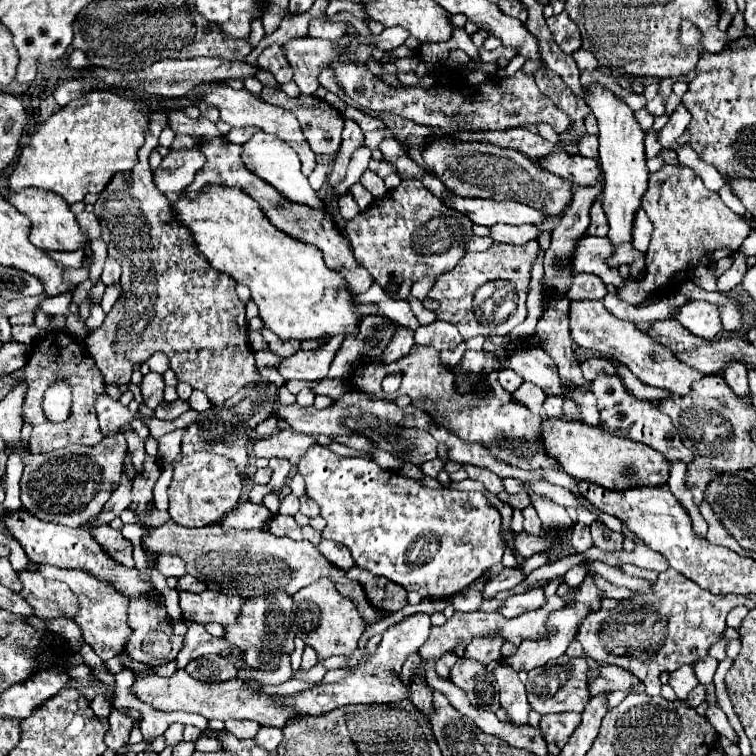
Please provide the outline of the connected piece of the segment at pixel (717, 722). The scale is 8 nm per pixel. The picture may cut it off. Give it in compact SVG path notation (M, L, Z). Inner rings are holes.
M705 685L705 701L707 701L705 717L711 721L713 729L715 729L719 735L729 737L733 743L739 743L739 737L735 735L735 731L731 729L731 725L729 725L729 721L727 721L727 715L725 715L725 713L719 709L719 705L717 705L715 685Z

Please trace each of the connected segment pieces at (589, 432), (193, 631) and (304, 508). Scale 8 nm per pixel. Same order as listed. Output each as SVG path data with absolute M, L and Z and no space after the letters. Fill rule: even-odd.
M543 417L541 423L541 443L545 447L545 453L553 457L559 467L571 475L577 481L589 481L593 485L605 487L605 489L633 489L633 487L659 487L665 485L669 479L669 465L655 453L655 449L649 449L643 443L615 437L601 429L591 429L589 425L583 425L581 421L567 419L567 417Z
M187 621L187 635L185 635L185 643L183 643L183 653L179 653L179 657L177 657L177 669L185 669L185 665L187 665L189 661L199 659L199 657L209 655L209 653L223 653L223 655L227 657L225 647L227 647L227 645L223 645L223 639L221 639L221 637L211 637L211 635L205 631L203 625L195 625L195 623Z
M303 495L299 498L300 512L310 518L314 518L320 515L320 507L315 501Z

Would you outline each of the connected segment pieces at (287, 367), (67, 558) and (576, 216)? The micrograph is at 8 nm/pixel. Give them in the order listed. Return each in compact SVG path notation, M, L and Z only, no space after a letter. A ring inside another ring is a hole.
M331 337L323 347L315 351L297 351L293 357L287 357L279 365L279 373L285 379L303 379L303 381L321 381L327 377L331 361L343 343L345 337Z
M25 509L7 511L5 513L5 527L13 535L13 539L17 539L21 543L21 547L25 549L31 563L39 563L39 565L51 563L51 565L59 565L59 567L65 567L65 569L81 569L81 571L87 571L87 573L95 573L101 579L113 581L115 587L121 589L129 597L151 591L149 585L143 585L143 581L139 581L139 571L135 567L127 569L127 567L119 565L115 559L111 559L99 547L99 543L91 537L89 529L71 529L71 527L57 525L57 523L39 521L37 517L33 517Z
M599 179L599 183L589 185L589 187L575 187L573 193L573 203L569 205L569 209L563 213L559 225L553 229L553 239L551 239L551 247L545 251L545 295L547 293L555 293L555 295L563 295L567 293L567 285L571 283L571 265L569 265L569 257L571 257L571 249L575 249L575 241L579 241L579 237L585 235L587 225L589 225L589 211L593 201L599 197L599 193L603 191L603 179Z

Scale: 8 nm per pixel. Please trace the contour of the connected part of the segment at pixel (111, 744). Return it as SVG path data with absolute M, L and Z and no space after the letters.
M113 709L107 723L109 723L109 731L105 735L105 743L109 749L119 751L121 747L125 747L129 743L129 735L131 735L131 729L135 725L135 719L127 713Z

